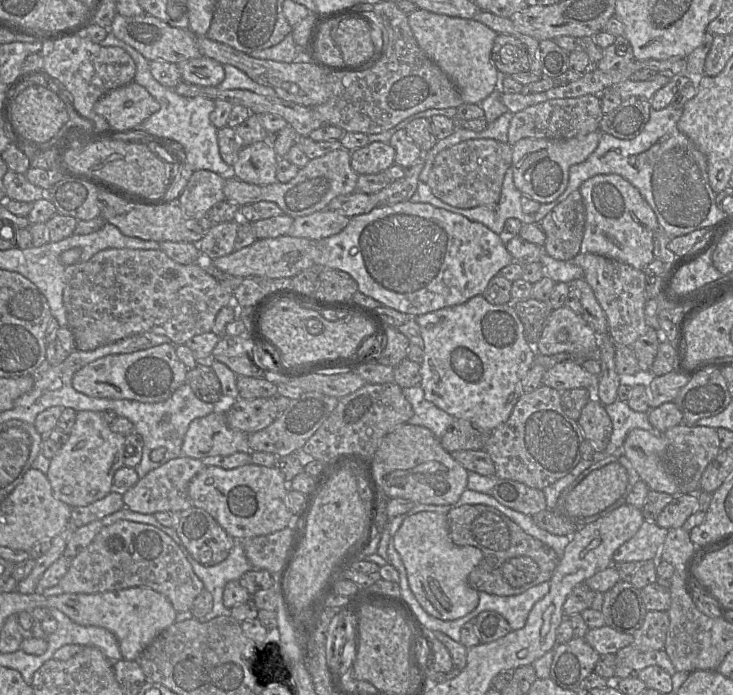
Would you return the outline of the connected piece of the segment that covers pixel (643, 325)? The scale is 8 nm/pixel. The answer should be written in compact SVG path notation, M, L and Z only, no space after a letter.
M581 254L573 258L573 262L581 267L584 280L589 284L603 309L608 323L608 334L617 347L632 347L635 341L646 331L648 321L645 316L647 301L645 291L646 275L637 270L597 254Z

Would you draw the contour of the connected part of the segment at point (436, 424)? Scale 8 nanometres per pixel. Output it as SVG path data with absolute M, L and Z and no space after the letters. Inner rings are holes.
M421 386L404 388L402 392L413 409L413 416L408 424L423 426L440 440L455 418L427 401Z

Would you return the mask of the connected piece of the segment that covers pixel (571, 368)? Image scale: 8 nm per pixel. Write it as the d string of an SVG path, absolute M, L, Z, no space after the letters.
M563 361L546 370L542 384L558 392L575 388L584 388L594 392L598 378L586 371L579 362Z

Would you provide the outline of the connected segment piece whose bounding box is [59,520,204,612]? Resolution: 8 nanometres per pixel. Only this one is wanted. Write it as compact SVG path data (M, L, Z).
M118 520L103 526L93 541L71 560L69 570L59 585L64 593L73 594L95 594L131 587L148 587L164 595L177 612L190 611L195 598L204 589L203 582L169 535L150 524L128 520Z

